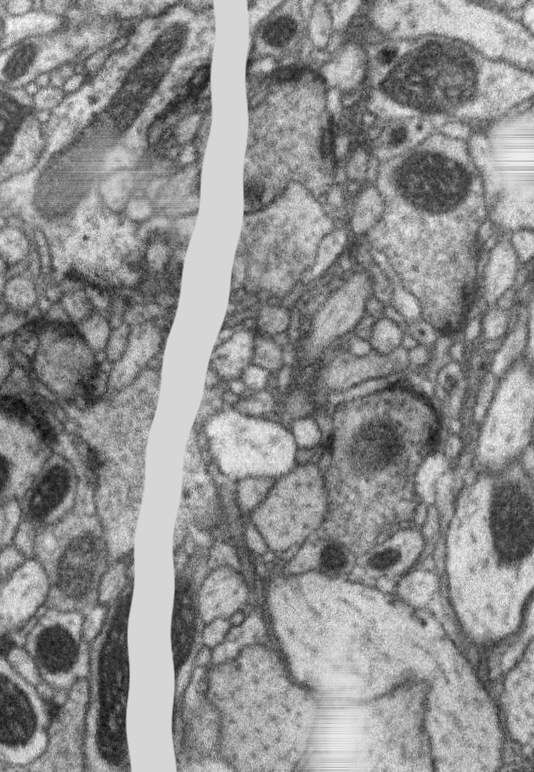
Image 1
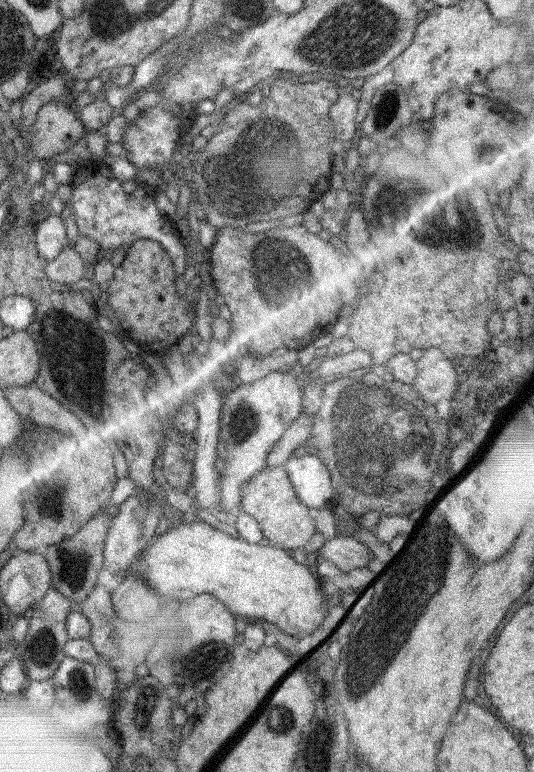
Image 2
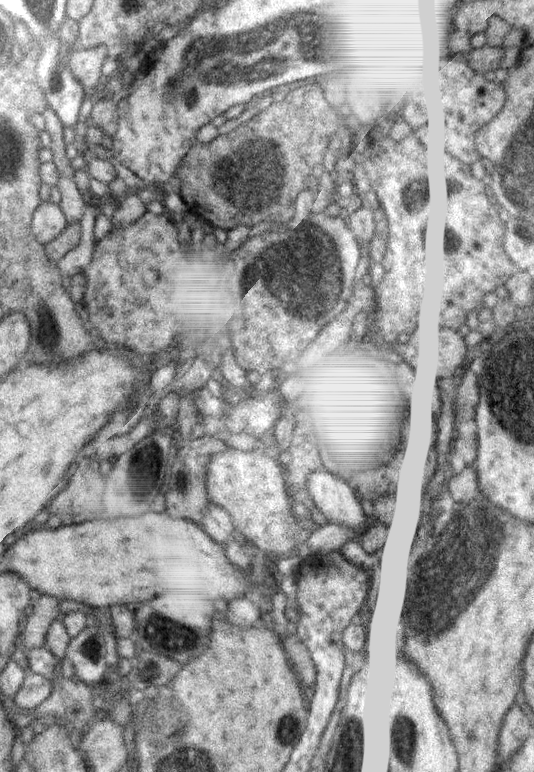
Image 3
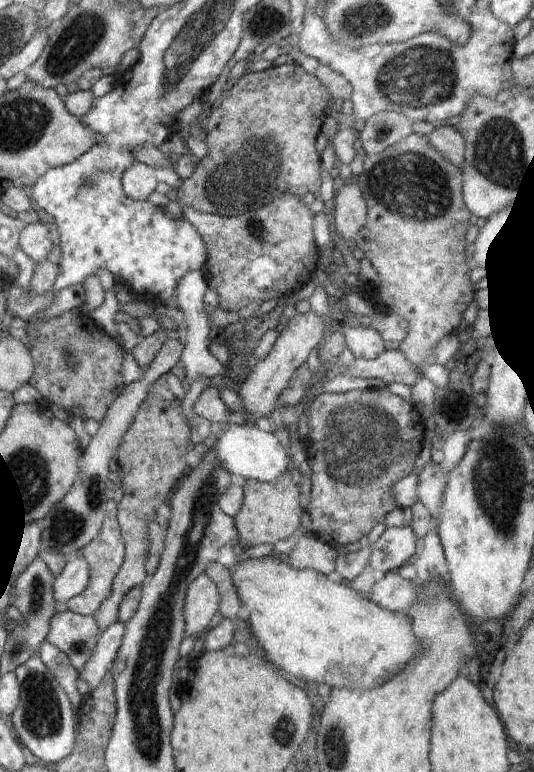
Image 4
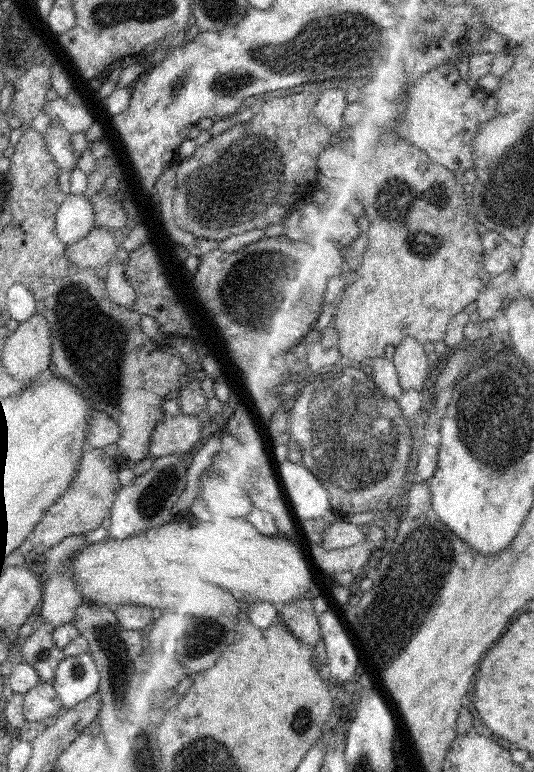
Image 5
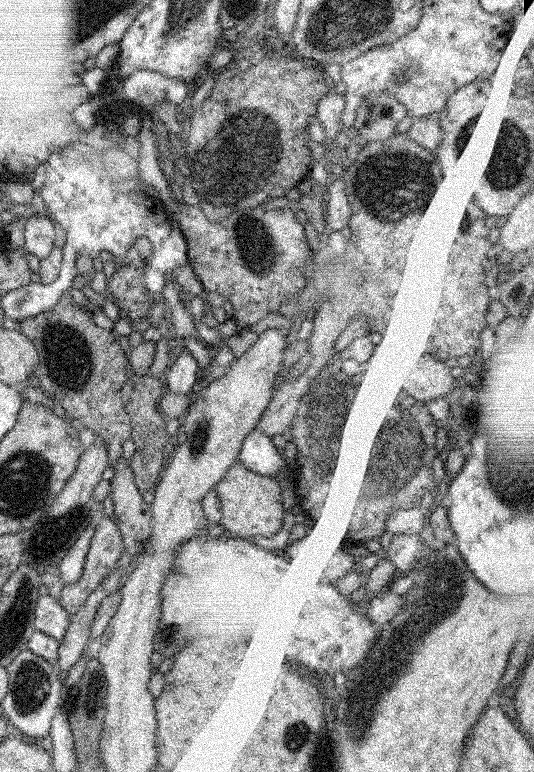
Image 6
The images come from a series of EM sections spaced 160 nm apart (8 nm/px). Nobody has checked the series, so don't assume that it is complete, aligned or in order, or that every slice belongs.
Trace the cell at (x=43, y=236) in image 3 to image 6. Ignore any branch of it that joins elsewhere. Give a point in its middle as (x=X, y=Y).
(x=40, y=241)

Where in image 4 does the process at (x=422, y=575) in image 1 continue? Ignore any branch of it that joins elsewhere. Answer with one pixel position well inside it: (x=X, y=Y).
(x=393, y=594)

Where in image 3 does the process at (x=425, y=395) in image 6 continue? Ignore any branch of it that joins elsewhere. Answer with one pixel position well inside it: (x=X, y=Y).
(x=445, y=350)

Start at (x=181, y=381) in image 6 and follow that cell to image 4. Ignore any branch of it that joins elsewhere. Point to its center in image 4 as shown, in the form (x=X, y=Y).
(x=199, y=364)

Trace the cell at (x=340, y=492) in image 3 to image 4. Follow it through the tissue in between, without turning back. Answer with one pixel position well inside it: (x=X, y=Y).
(x=245, y=450)

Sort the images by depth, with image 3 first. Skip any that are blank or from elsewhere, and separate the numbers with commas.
3, 5, 2, 6, 4, 1

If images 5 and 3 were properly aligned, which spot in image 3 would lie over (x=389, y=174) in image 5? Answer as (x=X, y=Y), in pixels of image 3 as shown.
(x=399, y=166)

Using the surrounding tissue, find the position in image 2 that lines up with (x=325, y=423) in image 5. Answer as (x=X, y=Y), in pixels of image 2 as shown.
(x=349, y=424)

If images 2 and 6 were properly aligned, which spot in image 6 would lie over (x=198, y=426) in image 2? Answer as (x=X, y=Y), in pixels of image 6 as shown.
(x=171, y=419)

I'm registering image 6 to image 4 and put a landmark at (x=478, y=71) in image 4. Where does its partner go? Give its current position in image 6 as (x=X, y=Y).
(x=471, y=68)

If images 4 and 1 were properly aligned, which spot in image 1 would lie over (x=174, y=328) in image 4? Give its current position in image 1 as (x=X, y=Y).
(x=151, y=326)

